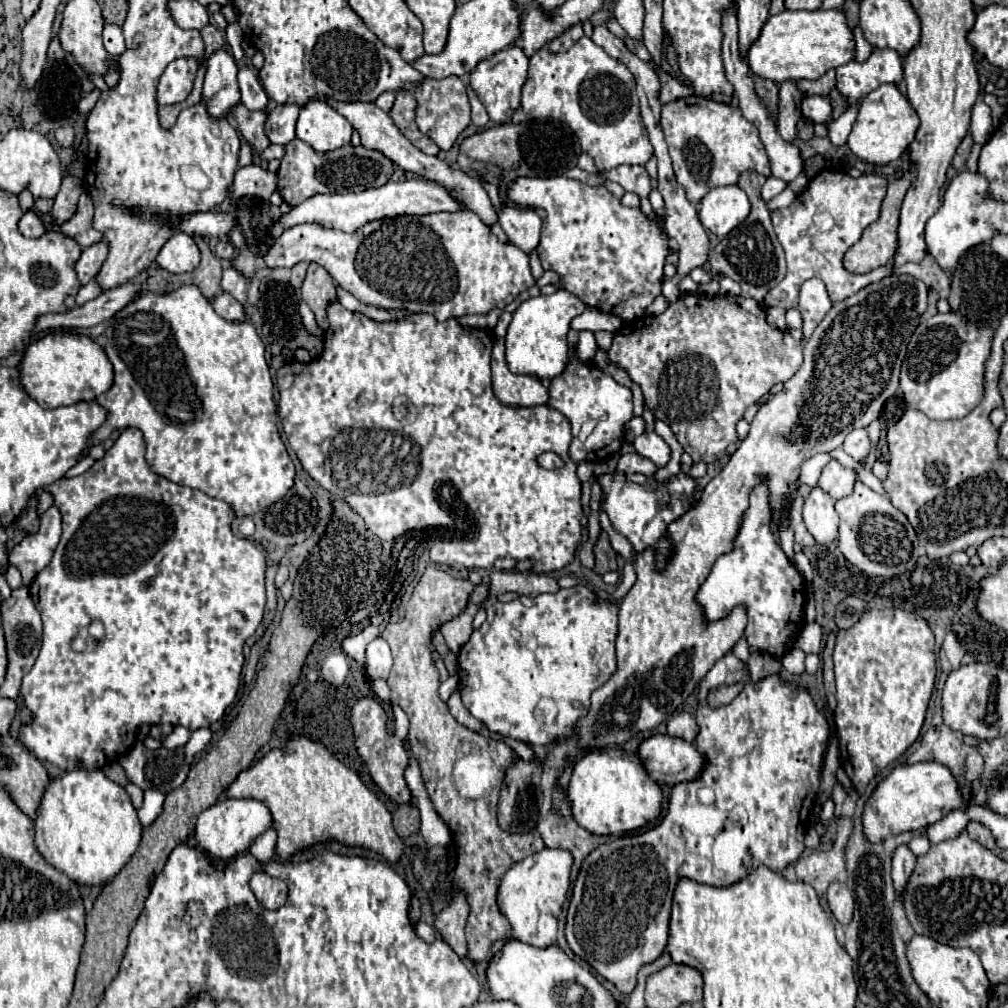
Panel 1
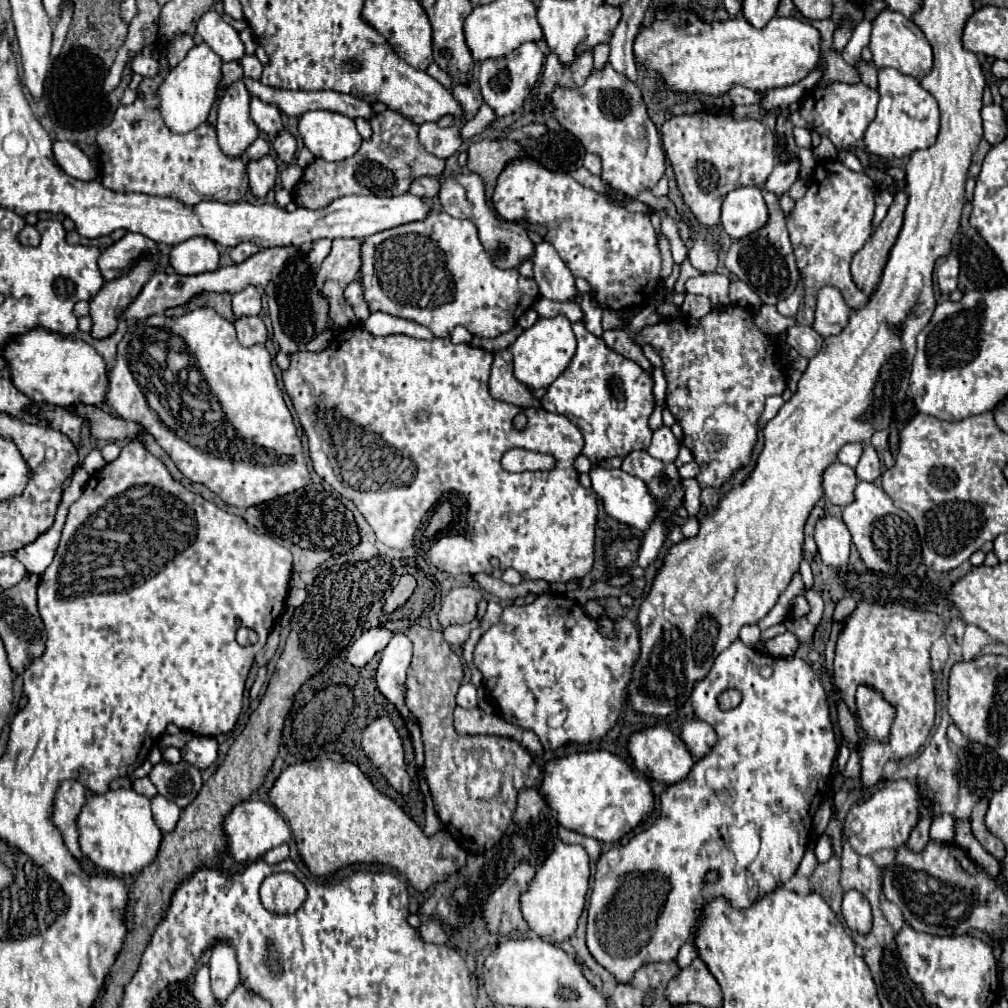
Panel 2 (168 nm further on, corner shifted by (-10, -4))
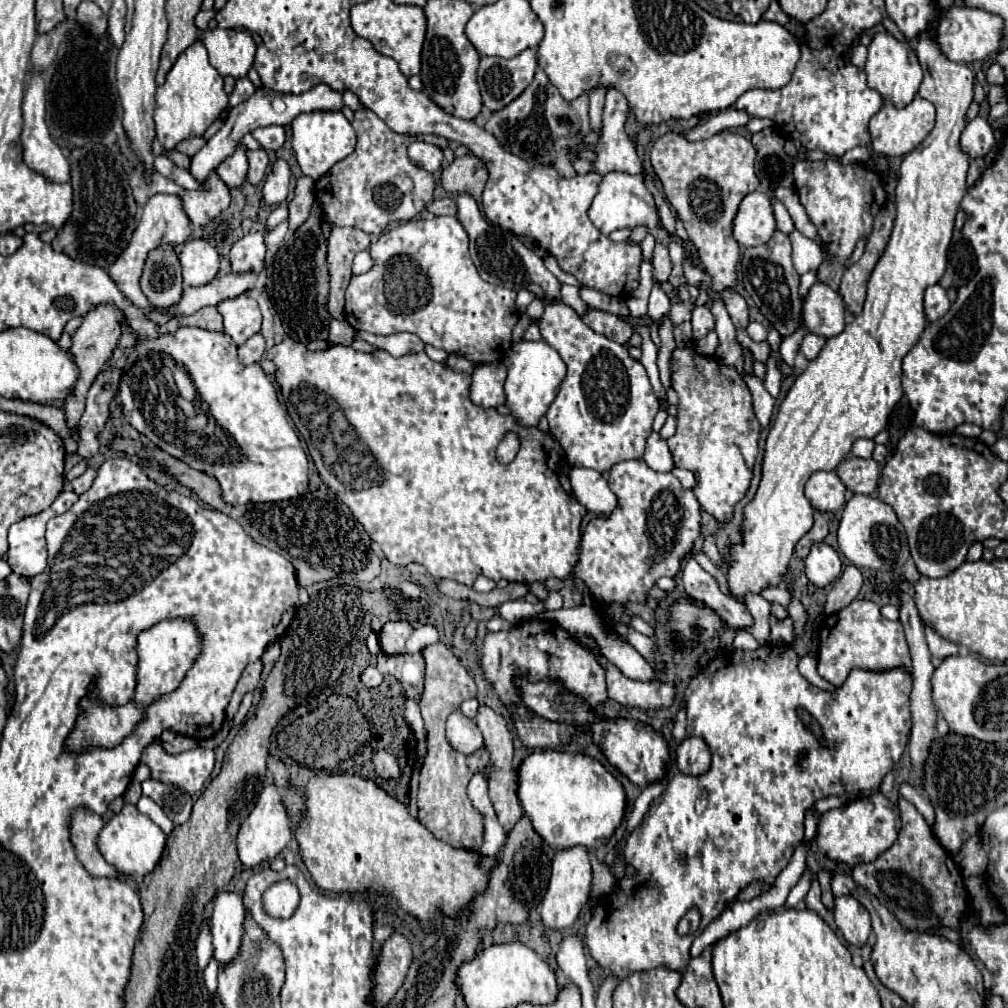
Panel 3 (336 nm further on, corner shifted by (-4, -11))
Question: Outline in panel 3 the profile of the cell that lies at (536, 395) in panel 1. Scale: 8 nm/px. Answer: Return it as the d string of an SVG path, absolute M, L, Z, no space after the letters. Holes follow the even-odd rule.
M503 361L477 365L473 371L471 401L481 407L505 405L505 393L503 393L505 377L507 377L507 369Z

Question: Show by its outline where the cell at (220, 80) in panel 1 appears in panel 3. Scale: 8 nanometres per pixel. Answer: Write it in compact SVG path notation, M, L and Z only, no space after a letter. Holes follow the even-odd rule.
M239 143L235 153L227 157L223 163L219 163L217 167L217 175L227 183L229 189L239 187L245 181L245 175L247 175L247 155L245 153L247 149Z

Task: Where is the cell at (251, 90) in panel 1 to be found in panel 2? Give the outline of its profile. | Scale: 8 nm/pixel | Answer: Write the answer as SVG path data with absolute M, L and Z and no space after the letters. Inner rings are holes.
M253 98L251 100L251 118L257 124L257 128L265 134L269 134L271 138L277 136L283 130L283 120L281 120L281 112L277 108L273 108L271 104L263 104L261 100Z

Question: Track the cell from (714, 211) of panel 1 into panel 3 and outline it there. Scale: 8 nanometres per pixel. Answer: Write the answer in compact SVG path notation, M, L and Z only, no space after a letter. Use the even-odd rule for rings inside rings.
M753 191L743 197L733 223L735 241L743 247L763 245L775 231L775 219L767 193Z

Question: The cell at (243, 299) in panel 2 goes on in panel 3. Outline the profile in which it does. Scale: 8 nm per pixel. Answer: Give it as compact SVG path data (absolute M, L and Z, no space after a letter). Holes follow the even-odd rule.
M239 295L235 299L227 299L217 305L219 313L225 321L225 333L237 345L243 345L251 335L261 329L261 313L255 299L247 295Z

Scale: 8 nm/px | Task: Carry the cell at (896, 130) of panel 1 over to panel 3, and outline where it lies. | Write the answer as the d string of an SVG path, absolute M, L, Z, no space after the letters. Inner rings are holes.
M919 95L905 107L895 107L891 99L883 99L881 109L871 117L869 133L871 133L871 145L873 151L885 157L903 157L911 151L915 151L923 139L931 133L931 127L935 127L935 107L933 103L921 99Z

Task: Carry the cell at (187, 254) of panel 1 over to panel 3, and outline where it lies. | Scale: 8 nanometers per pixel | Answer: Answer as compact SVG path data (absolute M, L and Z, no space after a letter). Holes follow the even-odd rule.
M191 239L179 253L185 285L209 283L219 271L219 253L205 239Z

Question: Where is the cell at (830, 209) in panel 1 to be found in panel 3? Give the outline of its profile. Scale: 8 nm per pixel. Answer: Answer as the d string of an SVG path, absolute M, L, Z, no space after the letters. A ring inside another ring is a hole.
M835 157L827 161L797 161L793 173L795 173L797 195L811 223L815 223L819 231L823 251L831 255L819 265L817 281L827 283L833 291L839 291L839 281L853 253L853 247L859 237L867 235L867 227L865 227L865 215L869 209L867 201L869 201L869 195L873 195L871 193L873 181L875 185L879 185L877 175L873 171L863 169L861 163L841 165Z

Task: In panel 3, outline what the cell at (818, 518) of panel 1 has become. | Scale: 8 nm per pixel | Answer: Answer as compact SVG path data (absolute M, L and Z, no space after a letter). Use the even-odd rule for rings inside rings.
M815 543L805 559L805 573L809 581L817 587L825 587L833 583L841 575L841 559L839 553L827 543Z

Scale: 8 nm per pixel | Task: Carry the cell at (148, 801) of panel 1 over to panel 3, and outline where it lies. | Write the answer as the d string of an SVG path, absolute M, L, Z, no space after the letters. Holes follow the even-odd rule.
M141 797L139 803L137 803L137 809L139 809L143 815L147 815L153 823L157 823L165 835L169 835L169 833L173 831L173 823L171 823L171 819L163 813L163 809L161 809L153 799L149 799L149 797Z

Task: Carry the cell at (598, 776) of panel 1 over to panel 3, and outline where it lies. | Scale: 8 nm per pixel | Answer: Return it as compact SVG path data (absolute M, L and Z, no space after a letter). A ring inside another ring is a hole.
M537 751L531 753L519 767L519 789L517 789L521 807L531 819L535 831L555 849L567 849L583 845L587 849L597 849L611 839L615 829L621 825L627 795L623 785L593 757L589 755L569 755L565 751Z

